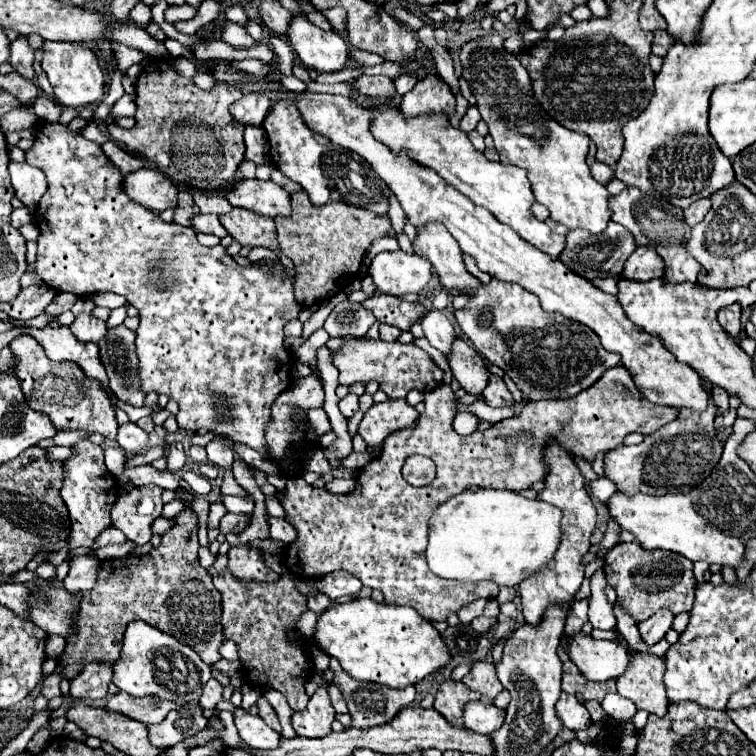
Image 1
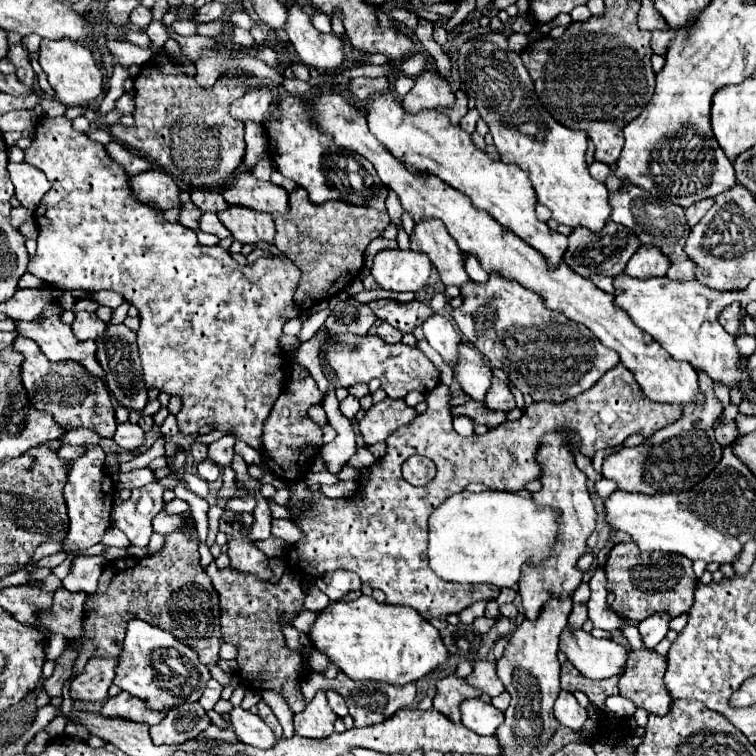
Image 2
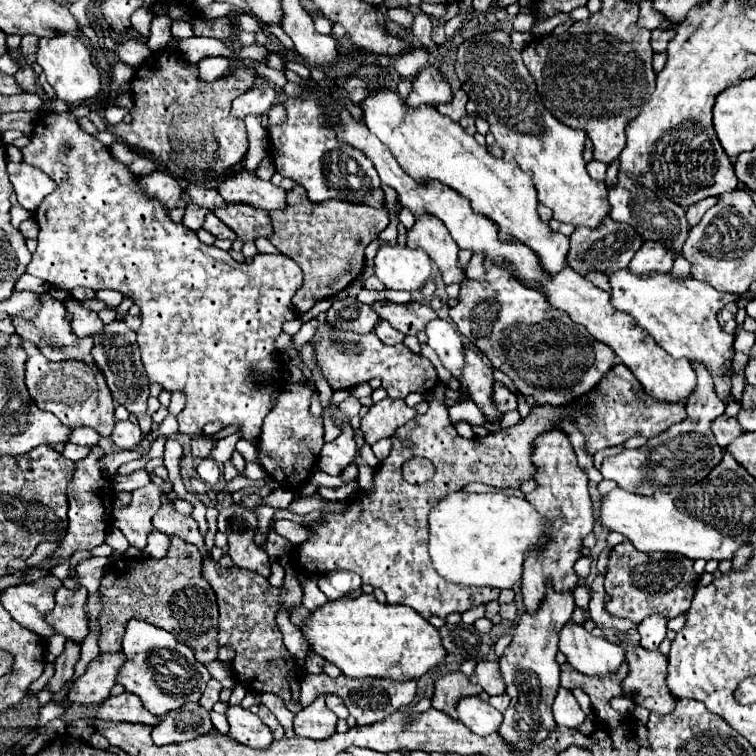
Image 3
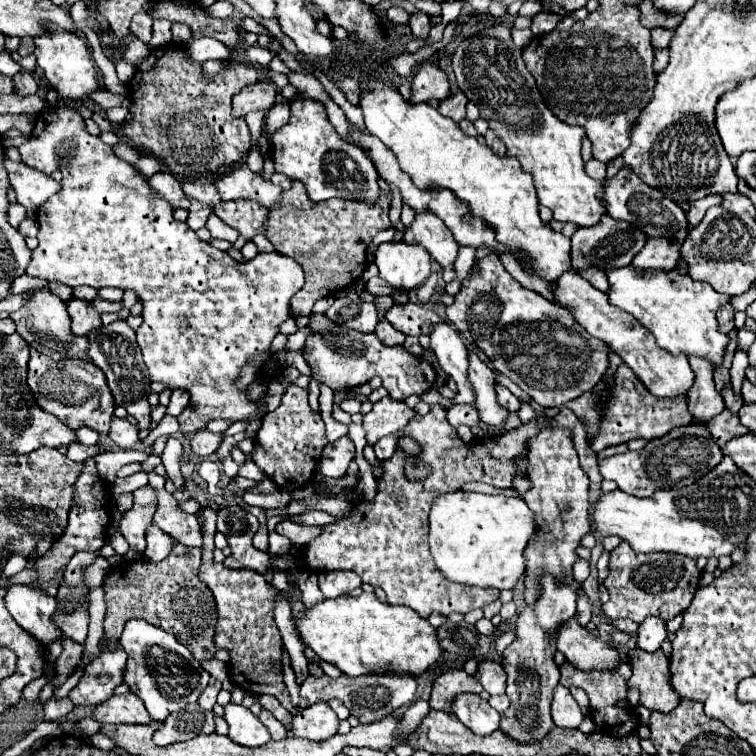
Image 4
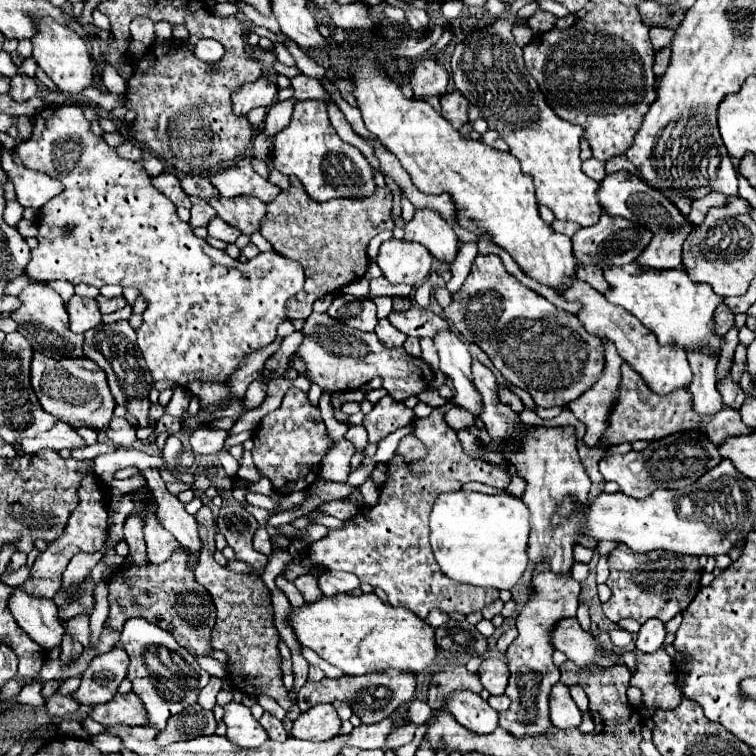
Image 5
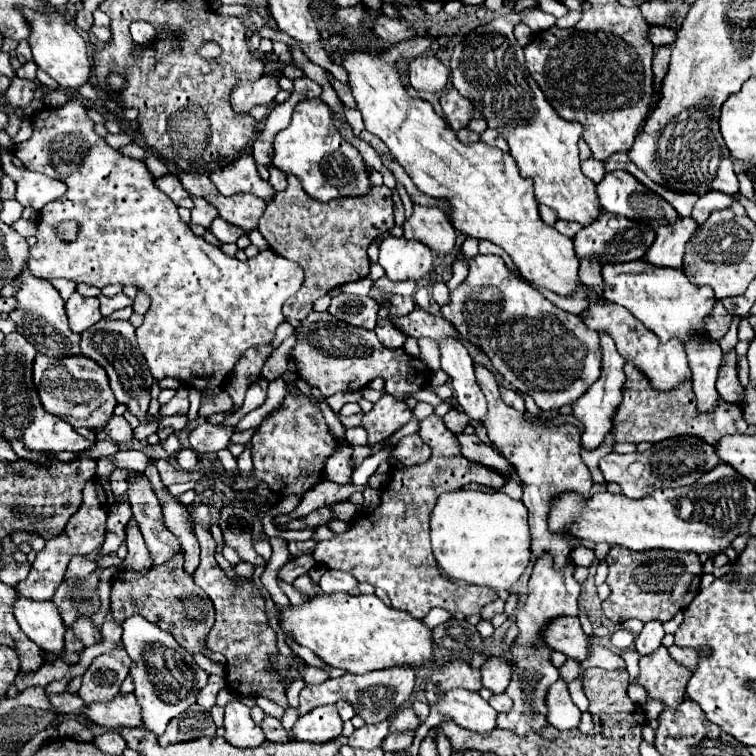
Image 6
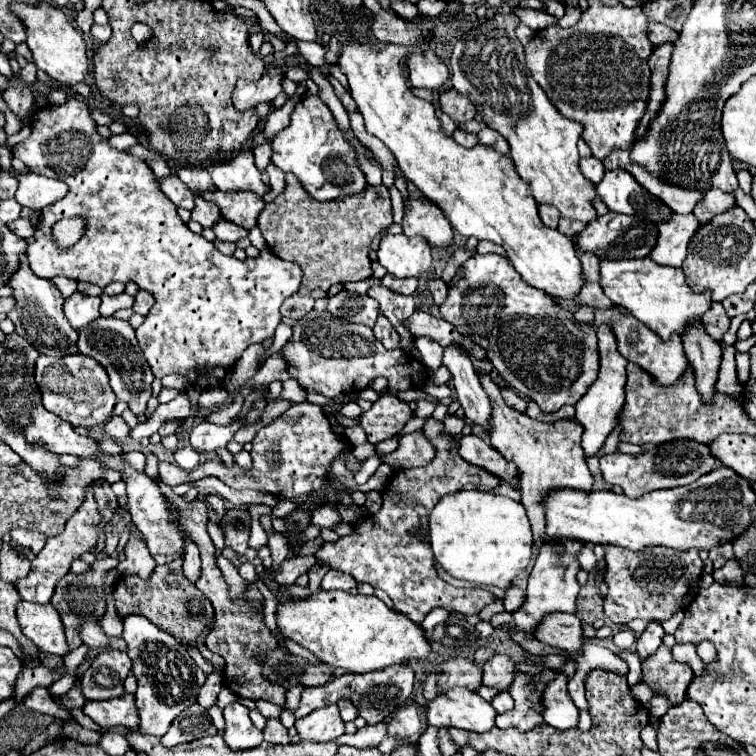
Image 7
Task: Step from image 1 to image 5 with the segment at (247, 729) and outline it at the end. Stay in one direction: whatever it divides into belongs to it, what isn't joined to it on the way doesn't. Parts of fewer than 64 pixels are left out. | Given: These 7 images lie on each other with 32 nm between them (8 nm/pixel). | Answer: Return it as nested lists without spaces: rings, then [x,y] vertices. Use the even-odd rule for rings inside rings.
[[[230,702],[224,706],[224,722],[228,726],[228,740],[232,740],[240,748],[258,748],[268,740],[262,724],[250,714],[250,708],[244,704]]]

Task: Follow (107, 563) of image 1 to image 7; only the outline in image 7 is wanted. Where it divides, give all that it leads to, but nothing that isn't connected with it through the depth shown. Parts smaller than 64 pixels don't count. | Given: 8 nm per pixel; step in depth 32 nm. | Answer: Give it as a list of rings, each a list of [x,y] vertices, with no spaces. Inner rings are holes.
[[[182,558],[172,560],[166,566],[156,566],[148,580],[142,580],[134,574],[120,576],[114,586],[112,598],[116,604],[116,614],[120,618],[126,618],[130,614],[146,616],[152,624],[156,624],[164,632],[170,632],[188,648],[198,648],[198,636],[214,622],[214,608],[210,600],[196,588],[196,584],[184,576]]]

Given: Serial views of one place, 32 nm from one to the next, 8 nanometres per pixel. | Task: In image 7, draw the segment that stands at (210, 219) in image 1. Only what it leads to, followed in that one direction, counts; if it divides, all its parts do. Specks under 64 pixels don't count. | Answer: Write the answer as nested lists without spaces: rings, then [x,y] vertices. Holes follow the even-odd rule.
[[[224,218],[218,220],[212,230],[214,230],[216,238],[222,242],[236,242],[242,236],[248,236],[248,232],[244,232],[244,228],[236,228],[236,224],[228,224],[228,220],[224,220]]]

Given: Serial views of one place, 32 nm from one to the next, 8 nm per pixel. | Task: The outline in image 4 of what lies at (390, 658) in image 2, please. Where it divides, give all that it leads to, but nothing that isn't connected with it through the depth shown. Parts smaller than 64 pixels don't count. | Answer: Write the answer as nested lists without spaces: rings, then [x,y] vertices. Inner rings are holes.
[[[374,594],[338,596],[324,600],[306,610],[296,622],[296,628],[324,662],[334,664],[346,676],[366,674],[394,674],[420,676],[442,658],[442,646],[436,628],[420,618],[408,606],[382,604]]]

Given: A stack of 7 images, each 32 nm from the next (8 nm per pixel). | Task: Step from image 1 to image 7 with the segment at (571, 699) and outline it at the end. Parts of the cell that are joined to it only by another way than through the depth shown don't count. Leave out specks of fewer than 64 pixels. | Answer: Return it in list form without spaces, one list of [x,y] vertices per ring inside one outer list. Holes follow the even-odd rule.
[[[558,672],[554,684],[544,690],[544,722],[556,730],[570,730],[578,724],[580,710],[574,706],[568,694],[568,678]]]

